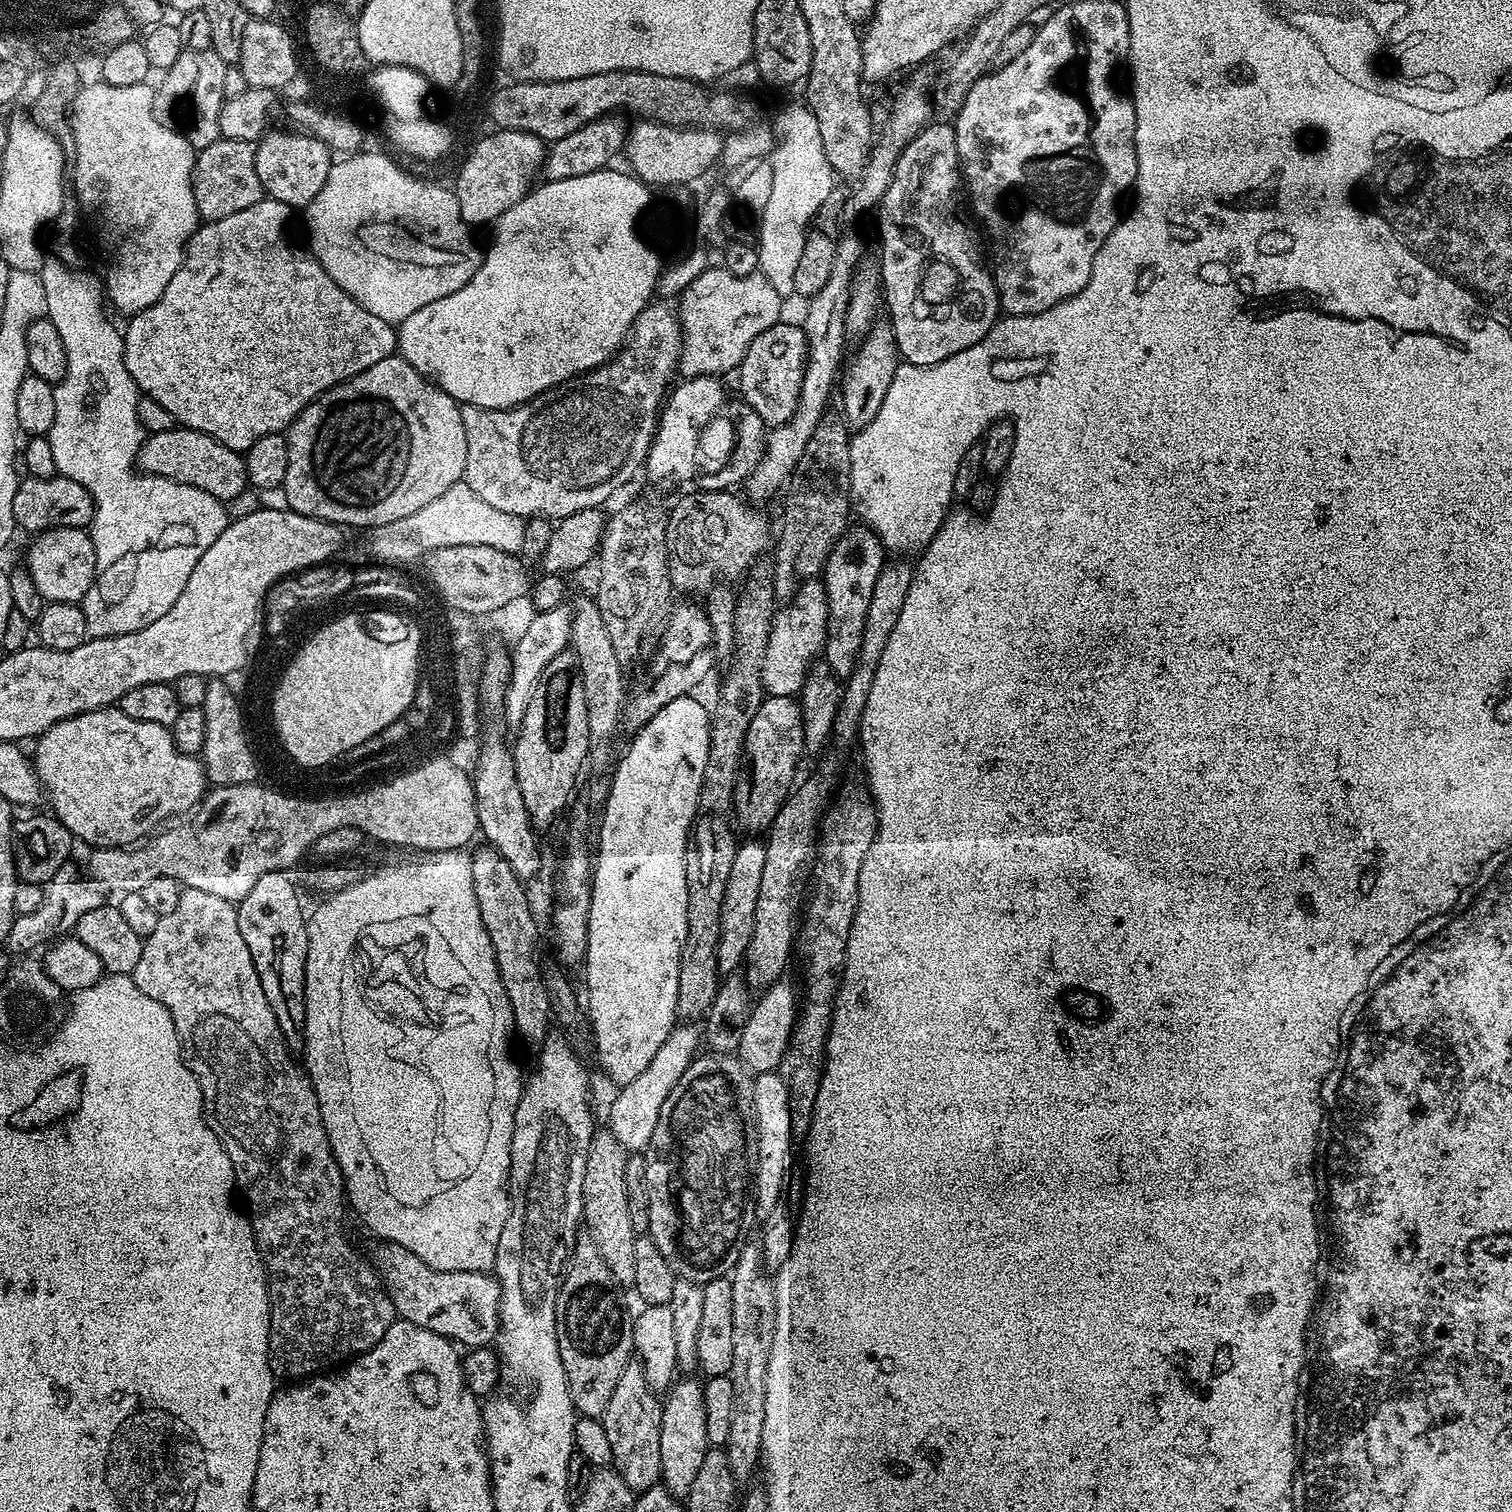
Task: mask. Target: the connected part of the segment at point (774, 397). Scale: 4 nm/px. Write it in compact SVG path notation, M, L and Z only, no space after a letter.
M781 322L770 326L770 330L762 330L762 334L750 342L750 350L746 350L746 358L742 358L738 369L743 403L753 408L765 425L787 424L798 406L808 361L808 339L799 323Z

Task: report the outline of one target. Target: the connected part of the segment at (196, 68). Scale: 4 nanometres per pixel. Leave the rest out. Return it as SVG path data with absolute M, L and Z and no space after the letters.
M211 48L206 50L185 50L178 54L174 66L164 73L164 81L160 88L155 89L154 114L158 122L174 129L192 144L193 149L199 150L210 146L210 142L221 139L220 135L220 106L226 97L222 90L222 82L226 78L225 64Z

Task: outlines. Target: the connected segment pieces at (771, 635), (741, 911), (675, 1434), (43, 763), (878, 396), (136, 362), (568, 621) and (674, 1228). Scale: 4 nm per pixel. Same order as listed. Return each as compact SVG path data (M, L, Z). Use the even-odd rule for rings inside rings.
M819 579L806 580L791 597L790 602L775 613L771 629L767 633L768 652L766 648L766 660L768 656L768 669L764 668L760 673L760 680L765 693L770 696L791 696L795 697L803 686L804 678L814 661L823 653L824 639L828 636L828 603L826 602L826 590Z
M756 838L737 843L734 863L730 865L730 875L726 881L726 894L722 897L722 918L716 958L718 970L722 974L732 974L744 964L744 955L754 931L754 912L757 909L758 892L761 889L762 870L765 869L766 848Z
M680 1378L668 1389L662 1400L662 1470L660 1478L669 1494L687 1498L698 1466L709 1450L706 1438L706 1402L704 1385L696 1378Z
M118 706L99 708L93 712L83 712L77 716L66 718L62 722L58 722L54 726L47 728L38 737L35 744L36 756L34 755L34 767L36 769L36 777L40 780L41 789L46 793L46 800L52 803L53 810L51 809L51 811L54 813L55 819L61 820L66 826L66 830L70 830L77 841L85 840L86 843L92 844L88 846L91 846L93 849L127 848L135 845L137 842L151 837L165 822L191 813L206 795L206 787L204 788L206 777L203 763L197 757L190 754L182 754L178 750L178 746L174 742L169 729L158 726L158 722L138 722L138 718L130 718L130 714L126 714Z
M878 322L874 324L871 331L859 341L859 344L860 346L849 364L847 361L845 365L840 384L845 416L843 419L854 430L862 429L878 414L895 370L900 364L896 339L889 323Z
M265 198L254 202L254 206L246 206L246 210L238 210L238 214L230 214L230 218L201 223L188 241L182 266L178 274L170 278L170 286L166 286L162 298L158 298L154 306L135 313L129 319L132 321L129 322L128 329L125 327L122 332L126 370L130 370L130 378L134 378L141 393L168 410L177 425L198 430L222 442L222 446L230 446L241 454L254 446L258 438L275 432L283 433L291 428L296 415L335 384L341 384L352 376L370 370L374 362L382 362L382 358L397 351L397 329L382 318L370 314L370 310L366 310L359 300L350 298L350 294L346 294L346 290L342 290L342 286L338 286L338 282L334 282L334 278L326 274L324 267L307 247L299 248L288 237L288 215L290 209L287 204Z
M568 606L536 612L526 632L511 645L508 680L512 687L508 691L509 716L503 723L507 727L512 727L512 730L519 729L522 718L526 714L526 706L529 705L529 700L534 694L534 686L538 686L538 678L542 678L542 670L546 670L551 660L558 658L558 654L562 654L569 647L573 617L573 609Z
M704 1054L697 1055L692 1065L678 1078L678 1086L670 1090L670 1098L662 1102L662 1114L658 1114L658 1126L654 1126L654 1138L650 1138L648 1147L644 1149L644 1177L646 1178L646 1198L650 1210L650 1222L647 1235L651 1236L654 1246L662 1250L662 1258L670 1266L670 1270L676 1273L682 1280L692 1280L698 1285L710 1283L714 1278L731 1273L736 1265L736 1259L742 1247L744 1236L744 1207L750 1204L750 1144L744 1141L744 1123L749 1123L752 1116L752 1082L744 1063L736 1054Z

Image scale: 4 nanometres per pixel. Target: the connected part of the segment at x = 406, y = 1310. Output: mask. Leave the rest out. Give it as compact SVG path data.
M377 1239L370 1251L370 1263L380 1275L384 1283L384 1292L390 1298L397 1317L406 1322L414 1322L414 1326L422 1326L426 1330L434 1330L434 1334L463 1346L465 1349L482 1348L491 1345L500 1331L500 1283L495 1275L488 1272L447 1272L434 1270L418 1258L410 1250L398 1246L389 1240Z

